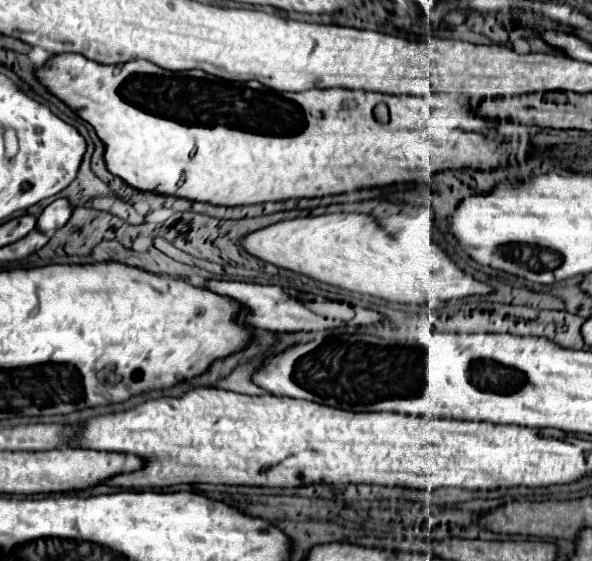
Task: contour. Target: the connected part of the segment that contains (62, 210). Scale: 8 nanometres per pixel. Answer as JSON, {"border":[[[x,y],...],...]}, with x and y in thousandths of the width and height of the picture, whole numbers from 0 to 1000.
{"border":[[[96,353],[93,360],[86,360],[73,374],[73,381],[63,392],[63,406],[69,414],[93,414],[117,396],[120,381],[123,381],[123,371],[120,371],[117,357],[113,353]]]}

